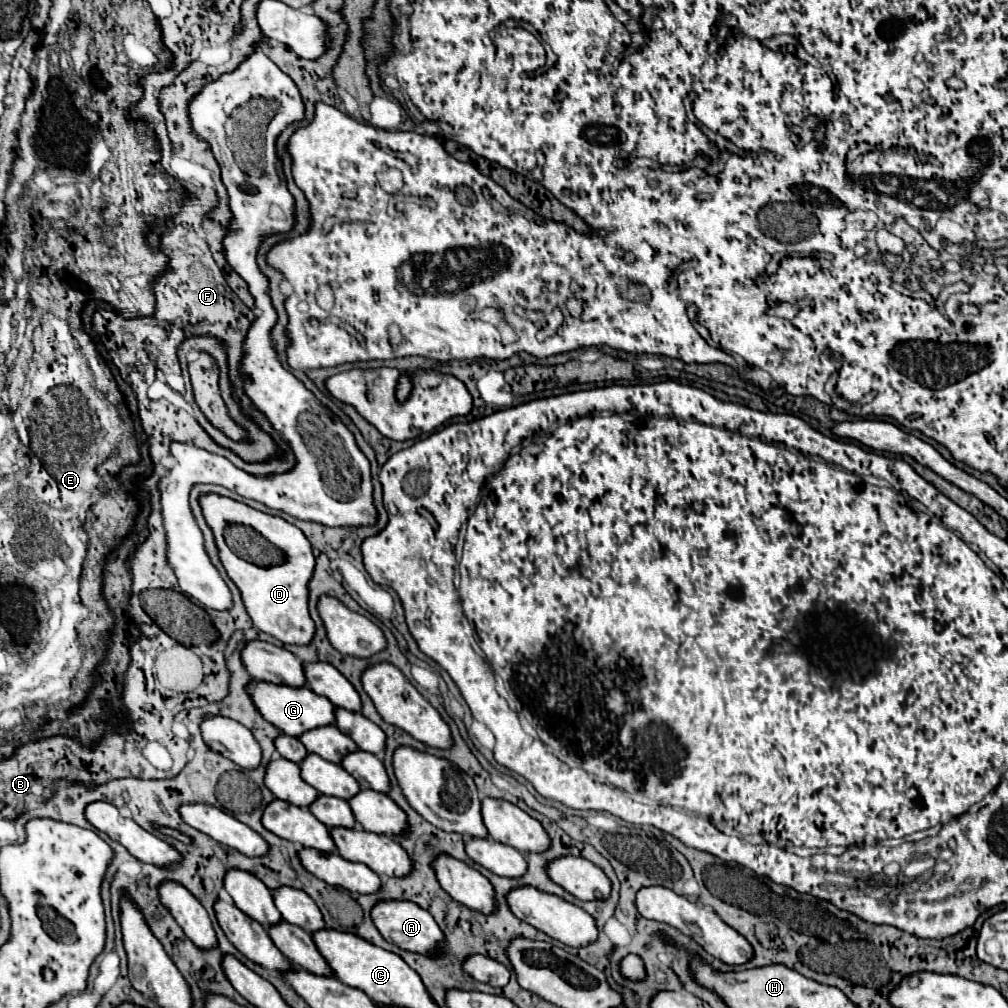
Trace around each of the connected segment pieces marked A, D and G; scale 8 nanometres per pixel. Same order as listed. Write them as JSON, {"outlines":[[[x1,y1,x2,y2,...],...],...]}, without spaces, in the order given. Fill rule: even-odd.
{"outlines":[[[377,901,371,909,371,919,379,933,397,947,413,953,433,953,443,943,443,933,435,919,413,901]],[[217,493,199,495,199,505,201,505,201,511,203,511,207,525,213,531,213,537,215,537,215,543,219,549,219,559,221,559,229,579,241,591,241,599,245,603,245,609,251,617,253,625,259,631,273,635,281,643,291,643,291,645,309,643,315,633,315,625,313,625,309,611,307,611,307,583,313,573,315,557,313,557,311,543,307,541,307,537,295,525,287,523,281,517,261,513,245,503,233,501,229,497,217,495],[229,523,243,523,243,525,249,525,255,531,263,533,263,537,267,537,267,541,271,541,273,545,279,545,279,549,283,549,283,553,287,553,287,561,283,561,283,565,277,565,275,569,259,569,257,565,239,559,225,545,225,539,223,539,223,529]],[[251,679,251,685,247,685,247,693,251,693,251,701,255,701,255,707,259,709,261,717,271,725,275,725,279,731,283,731,285,735,299,737,309,729,335,723,331,701,327,701,325,697,319,697,307,685,295,689,291,685,271,685,269,681]]]}

